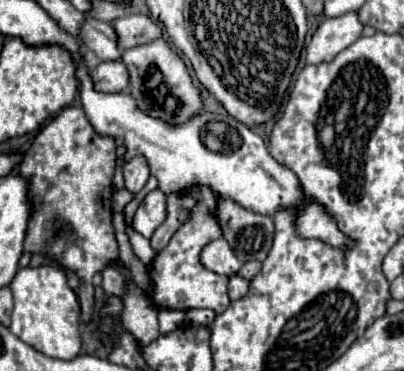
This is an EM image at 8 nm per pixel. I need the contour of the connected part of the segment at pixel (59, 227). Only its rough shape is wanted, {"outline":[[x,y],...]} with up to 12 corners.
{"outline":[[64,107],[18,171],[36,211],[24,249],[80,277],[118,257],[116,145]]}

